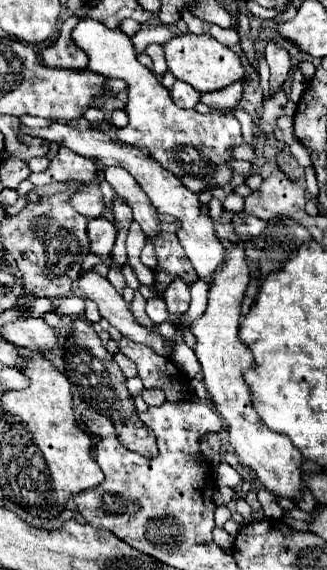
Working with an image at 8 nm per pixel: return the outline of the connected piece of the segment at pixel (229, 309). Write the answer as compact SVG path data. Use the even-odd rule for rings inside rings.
M246 215L244 219L236 219L234 223L236 243L230 251L226 251L224 265L220 265L214 271L214 281L208 293L208 307L202 317L190 323L190 329L196 337L194 353L202 365L208 399L226 421L226 429L230 433L230 445L234 453L240 457L242 465L250 467L256 473L258 481L268 491L272 491L278 497L298 497L304 485L302 471L300 471L302 455L288 437L270 431L268 425L260 419L260 415L252 405L252 393L242 379L242 371L250 365L248 349L238 339L238 319L242 311L242 299L250 283L250 269L244 257L244 241L260 237L266 225L268 225L266 221L260 221L252 215L250 217Z

